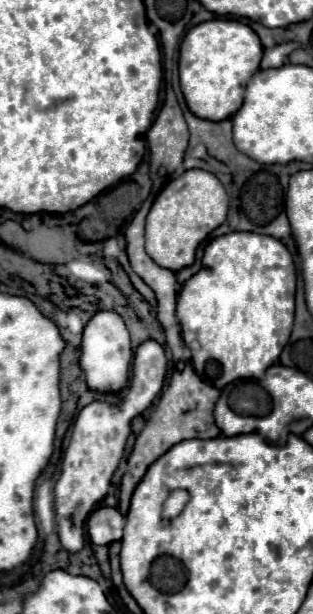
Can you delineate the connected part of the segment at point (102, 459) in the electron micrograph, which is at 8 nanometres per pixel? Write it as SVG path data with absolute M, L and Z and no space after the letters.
M149 339L141 343L133 357L133 371L127 385L127 391L115 401L93 401L87 407L81 409L77 415L71 441L67 445L65 457L63 457L63 469L61 477L55 485L55 515L57 515L57 529L61 545L75 553L83 549L83 533L85 533L85 519L95 507L97 501L101 501L107 491L111 477L115 469L119 467L119 461L125 453L127 439L131 435L131 421L133 417L141 415L153 399L159 395L167 371L167 357L163 347Z

